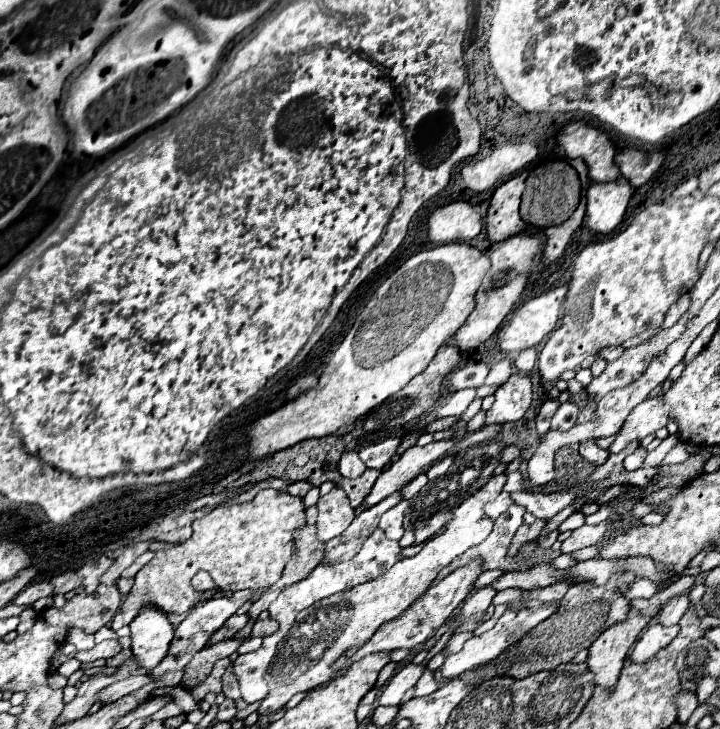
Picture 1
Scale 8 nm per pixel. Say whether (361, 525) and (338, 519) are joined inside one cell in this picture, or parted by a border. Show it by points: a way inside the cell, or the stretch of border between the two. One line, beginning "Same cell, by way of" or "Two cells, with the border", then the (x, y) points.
Two cells, with the border (325, 543), (332, 540), (332, 538), (340, 537), (340, 534), (344, 533), (344, 530), (346, 530), (346, 528), (350, 526), (352, 520), (357, 515)

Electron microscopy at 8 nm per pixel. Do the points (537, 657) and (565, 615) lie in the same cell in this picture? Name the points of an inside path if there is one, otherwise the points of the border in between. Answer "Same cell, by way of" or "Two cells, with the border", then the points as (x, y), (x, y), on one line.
Same cell, by way of (550, 642)

